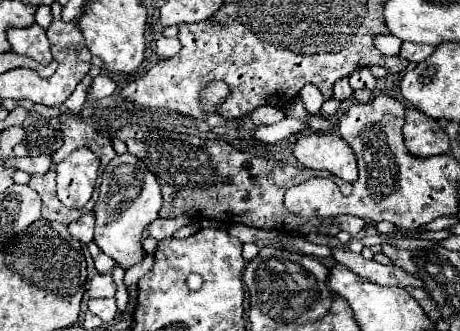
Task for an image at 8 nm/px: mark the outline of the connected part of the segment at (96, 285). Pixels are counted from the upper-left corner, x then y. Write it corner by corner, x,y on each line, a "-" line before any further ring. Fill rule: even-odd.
97,273
89,283
89,297
115,297
115,281
109,273

